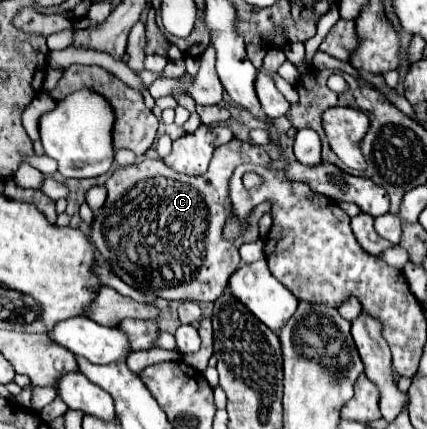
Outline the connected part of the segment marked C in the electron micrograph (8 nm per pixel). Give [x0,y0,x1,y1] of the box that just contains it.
[89,138,271,302]

